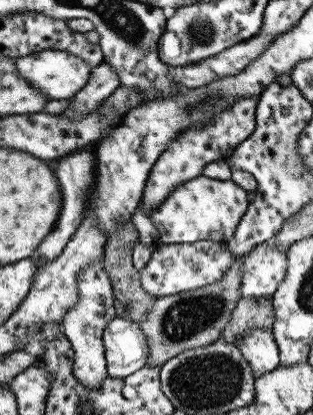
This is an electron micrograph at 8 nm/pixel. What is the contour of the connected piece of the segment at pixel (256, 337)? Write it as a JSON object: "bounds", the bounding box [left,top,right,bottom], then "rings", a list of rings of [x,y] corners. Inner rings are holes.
{"bounds":[234,327,280,378],"rings":[[[258,327],[246,333],[241,339],[234,340],[242,356],[249,362],[255,378],[261,377],[264,373],[269,373],[280,366],[280,353],[277,342],[273,337],[272,327]]]}

